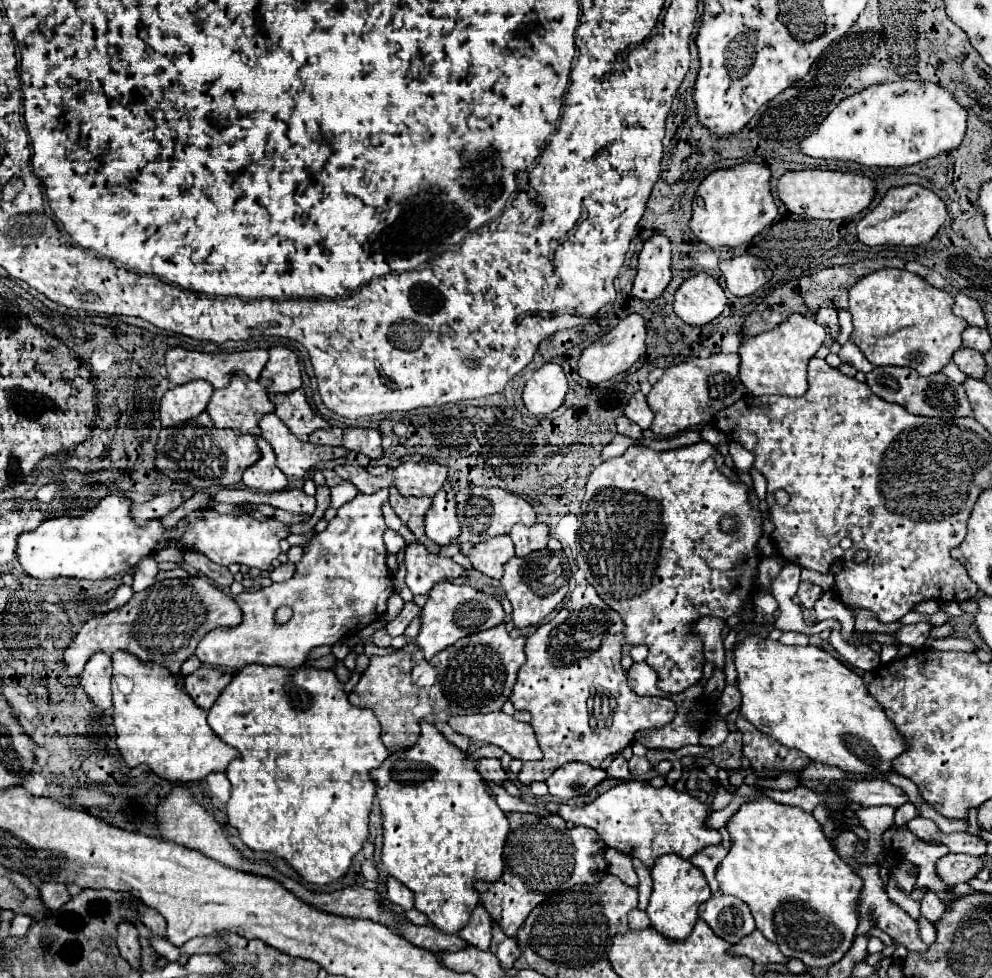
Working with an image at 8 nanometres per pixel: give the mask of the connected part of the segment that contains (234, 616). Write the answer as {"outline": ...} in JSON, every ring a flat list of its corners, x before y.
{"outline":[[170,578,152,584,150,588,134,594,124,606,106,616,90,618,72,644,64,650,64,670,58,674,66,692,74,694,82,668,94,652,106,652,112,656,116,650,130,652,142,662,162,664,170,674,178,676,180,666,194,654,196,644,214,628,234,628,242,622,242,610,222,590,206,582,204,578]]}

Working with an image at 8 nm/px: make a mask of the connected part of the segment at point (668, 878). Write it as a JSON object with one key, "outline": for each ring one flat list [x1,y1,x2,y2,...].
{"outline":[[660,856,654,862,652,878,654,878,654,890,652,890,650,904,646,908,650,926,662,936,666,936,668,940,688,938,698,920,698,906,712,896,706,878,688,860,682,860,678,856]]}

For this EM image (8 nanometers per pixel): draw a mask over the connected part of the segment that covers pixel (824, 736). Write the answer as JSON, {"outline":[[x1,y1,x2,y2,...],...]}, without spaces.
{"outline":[[748,636,742,644,734,646,734,662,736,662,736,670,738,670,738,688,742,692,742,706,740,706,740,712,744,718,748,718,760,732,768,734,768,736,774,736,780,744,788,746,788,748,796,748,800,752,804,752,810,760,814,762,822,762,822,764,828,764,828,766,836,766,848,774,862,774,862,776,870,776,870,774,890,774,894,772,892,768,892,762,908,750,908,744,904,740,904,736,900,736,900,732,896,732,896,726,894,722,886,716,884,708,878,704,876,698,870,696,868,688,864,686,864,680,852,672,848,666,844,666,842,662,838,662,832,654,828,654,826,650,818,648,818,646,784,646,780,642,772,642,768,638,760,638,760,636]]}

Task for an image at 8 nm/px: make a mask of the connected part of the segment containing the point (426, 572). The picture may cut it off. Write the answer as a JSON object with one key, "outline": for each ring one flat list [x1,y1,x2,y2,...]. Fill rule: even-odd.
{"outline":[[414,542,406,546,406,586,412,590,412,594,428,594,434,584,458,578,464,568,452,562,452,558,442,558,436,554,430,554,422,544]]}

